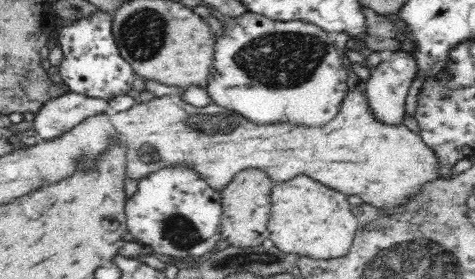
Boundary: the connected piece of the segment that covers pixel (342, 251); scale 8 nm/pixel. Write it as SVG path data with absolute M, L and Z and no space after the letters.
M305 175L279 182L272 187L267 230L277 249L316 261L345 257L359 231L348 196Z

